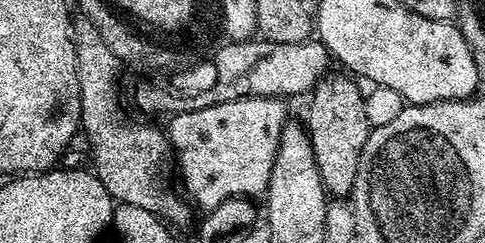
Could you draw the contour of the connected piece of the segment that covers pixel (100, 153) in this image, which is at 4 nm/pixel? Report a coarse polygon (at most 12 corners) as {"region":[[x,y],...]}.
{"region":[[73,28],[81,128],[114,201],[173,226],[190,205],[165,185],[168,135],[121,109],[123,65]]}

